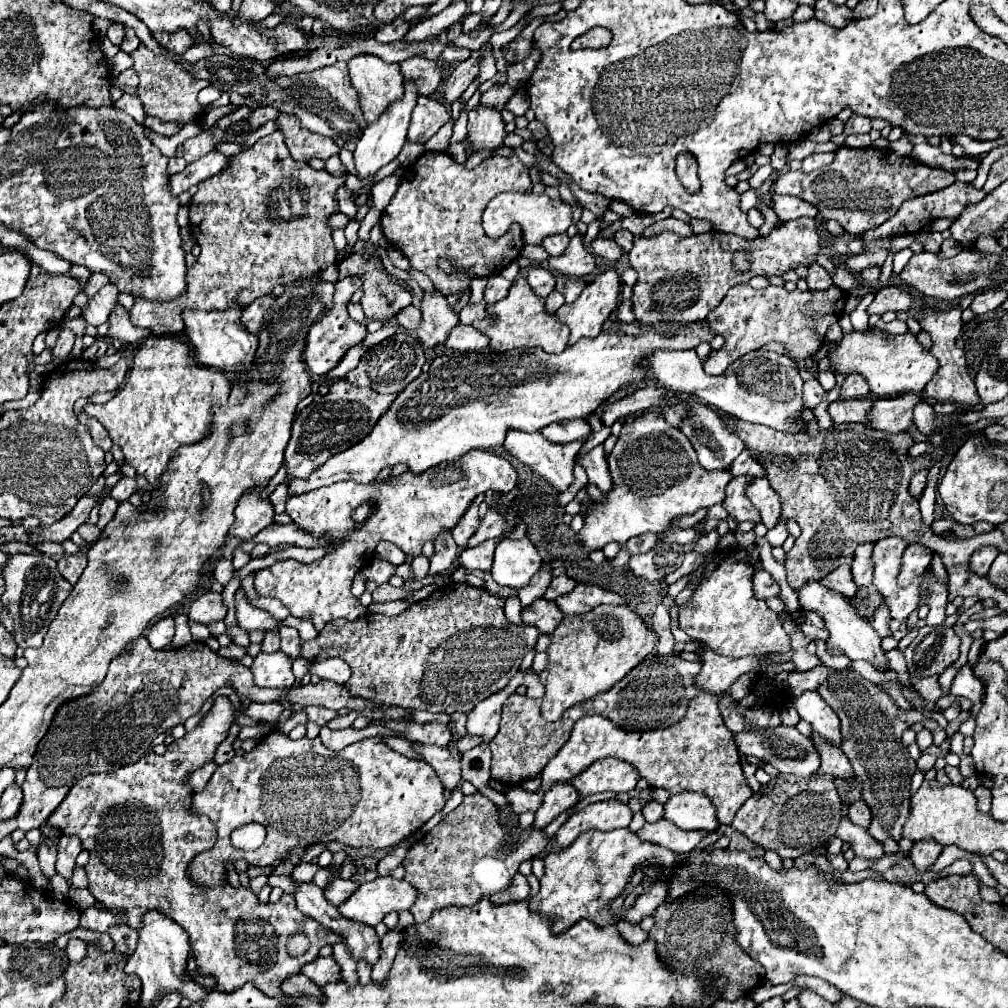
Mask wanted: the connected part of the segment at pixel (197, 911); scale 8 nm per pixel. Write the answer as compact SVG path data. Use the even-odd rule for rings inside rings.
M218 696L218 698L214 700L212 710L210 710L210 712L206 714L206 718L196 726L196 730L186 732L186 736L184 736L182 740L174 740L174 742L168 746L166 754L158 756L158 754L150 752L150 754L142 756L142 760L138 760L136 764L126 766L126 768L120 768L118 772L98 774L98 776L86 776L86 778L78 780L78 784L74 784L74 788L68 792L66 800L62 800L62 804L52 812L52 816L50 816L50 820L48 820L46 824L50 824L50 826L62 830L62 834L76 834L76 836L82 840L84 850L90 852L90 860L88 860L86 866L84 866L86 872L88 872L88 878L90 878L88 890L92 892L92 896L94 896L98 902L102 902L102 904L104 904L106 908L110 908L112 912L124 912L126 922L128 922L132 928L138 930L140 918L142 918L148 910L158 910L158 912L162 912L162 914L166 912L166 914L170 914L170 918L172 918L178 926L182 926L184 932L190 936L190 938L188 938L188 940L190 940L190 950L192 950L194 956L196 956L198 972L212 974L212 976L218 980L218 990L220 990L220 992L232 992L234 988L238 988L238 984L250 980L250 982L254 982L256 988L262 988L262 992L268 992L268 996L282 996L278 984L280 984L286 976L292 976L294 972L300 972L300 968L302 968L304 964L312 962L312 960L318 956L318 950L320 950L322 946L326 946L326 944L332 946L332 944L336 944L336 942L342 942L342 936L338 936L336 932L324 928L324 926L318 924L316 920L310 920L308 916L302 916L302 912L298 912L298 908L296 908L296 904L294 904L294 896L290 896L290 894L284 894L276 904L270 904L270 902L268 902L268 904L260 904L258 898L256 898L256 894L254 894L250 888L242 888L242 886L240 886L240 888L234 888L234 886L230 886L230 884L216 886L216 888L202 888L202 886L196 886L196 884L192 882L188 870L189 864L194 860L196 854L202 854L204 850L210 850L210 848L214 846L214 842L216 842L214 822L210 822L206 816L200 816L200 814L190 812L190 802L192 802L192 794L194 794L194 792L192 792L192 788L188 786L188 776L190 776L194 770L198 770L198 768L202 768L204 764L208 764L208 762L214 760L216 748L218 748L218 744L220 744L222 740L226 740L226 736L228 736L228 732L230 732L230 726L234 724L236 712L238 712L238 710L232 706L232 702L230 702L226 696ZM292 932L304 932L304 934L310 938L310 950L308 950L306 954L298 956L298 958L292 958L292 956L288 956L288 952L286 952L286 940L288 940L288 936L290 936Z

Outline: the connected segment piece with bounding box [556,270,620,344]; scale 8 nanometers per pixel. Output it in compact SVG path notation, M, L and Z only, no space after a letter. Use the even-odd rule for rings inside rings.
M608 270L590 282L576 302L558 308L556 316L570 326L570 344L580 338L594 338L602 332L602 324L610 318L618 304L620 280L614 270Z

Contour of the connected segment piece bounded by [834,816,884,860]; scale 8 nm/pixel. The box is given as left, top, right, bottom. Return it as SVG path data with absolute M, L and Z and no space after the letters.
M846 816L840 820L838 830L836 830L834 836L840 838L840 840L844 840L844 842L848 842L852 846L852 850L856 852L856 856L862 856L862 858L868 858L868 860L878 860L880 856L884 856L882 842L874 840L868 834L868 830L858 828Z

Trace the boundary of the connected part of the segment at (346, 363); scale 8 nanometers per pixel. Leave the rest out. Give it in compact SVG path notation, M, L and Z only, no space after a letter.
M354 346L354 348L342 358L342 364L338 364L338 368L334 368L334 372L328 374L328 378L332 378L332 380L344 378L354 366L358 366L358 362L360 362L360 358L362 358L362 354L364 354L366 350L368 350L368 348L364 348L364 346Z

